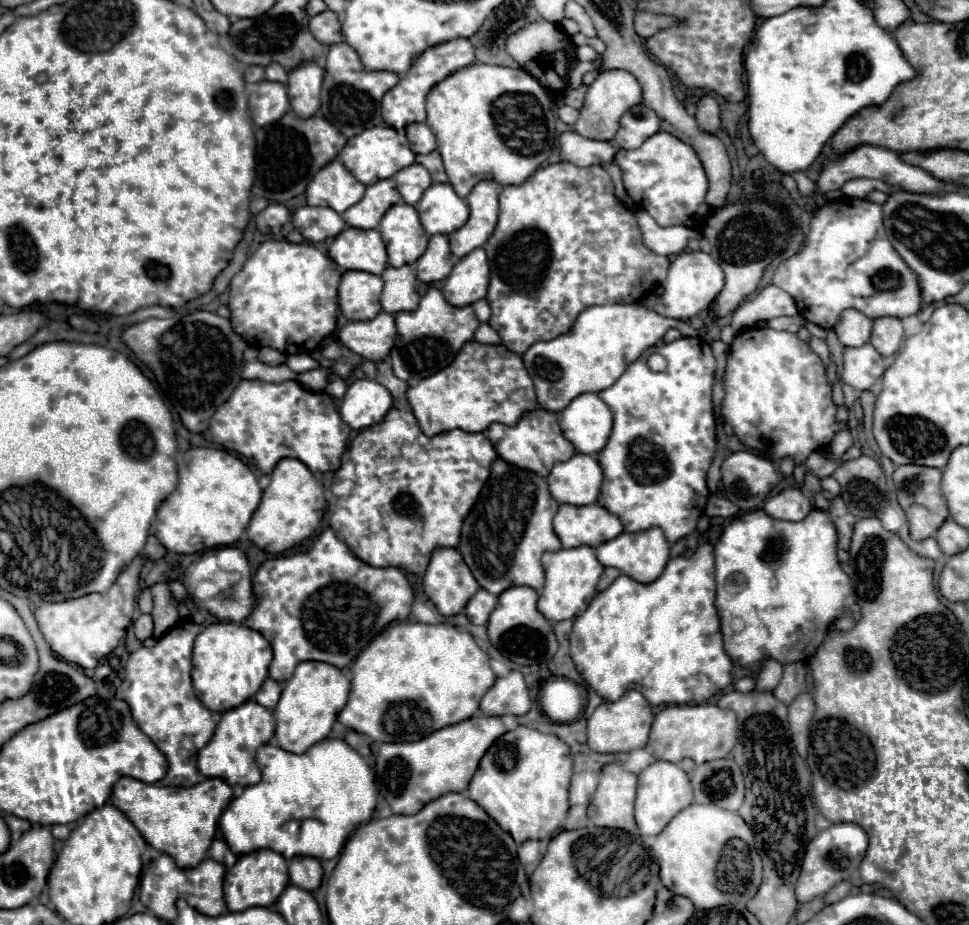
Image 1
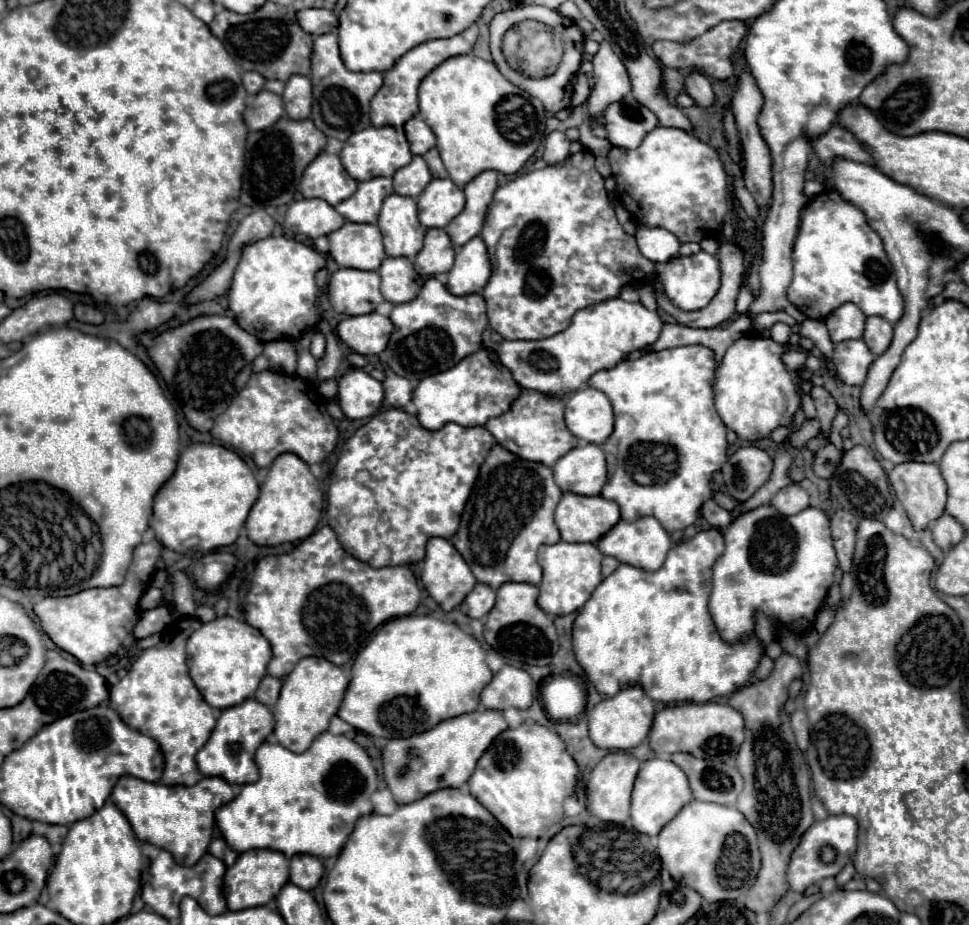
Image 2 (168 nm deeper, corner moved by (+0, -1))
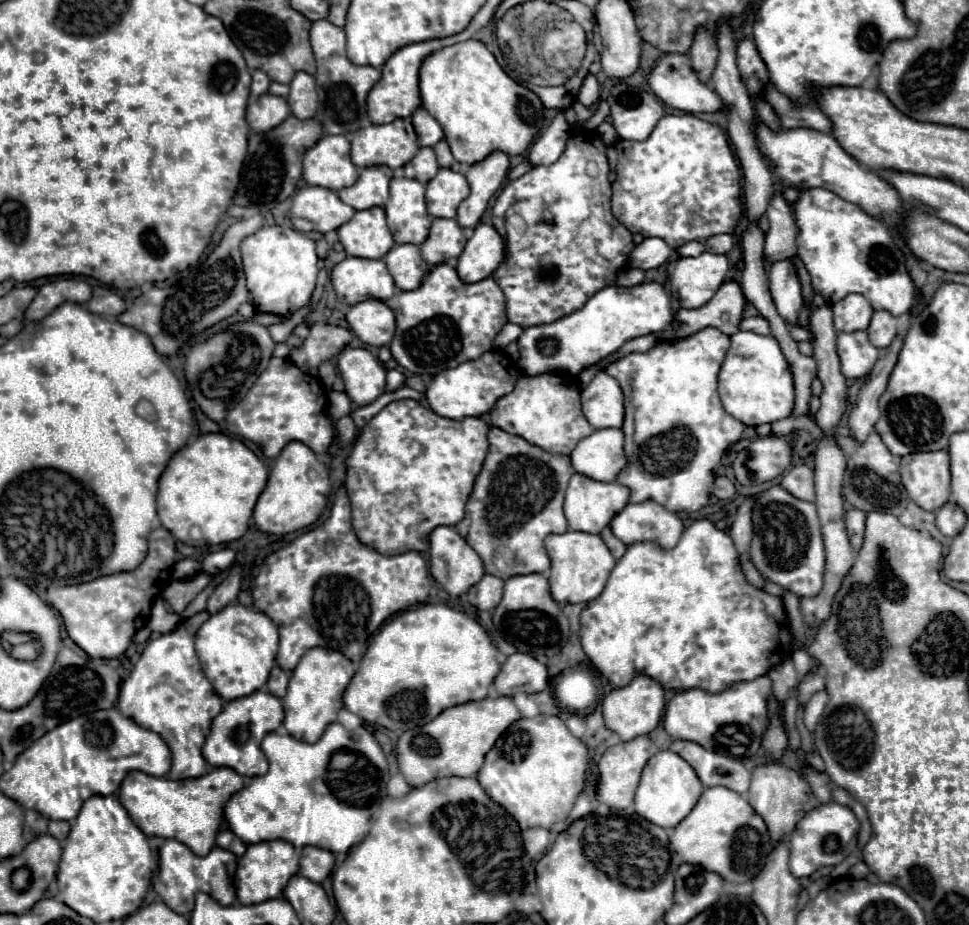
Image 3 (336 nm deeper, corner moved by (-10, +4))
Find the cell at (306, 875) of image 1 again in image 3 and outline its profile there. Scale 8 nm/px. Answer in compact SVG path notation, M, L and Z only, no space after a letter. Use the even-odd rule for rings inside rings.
M307 846L301 852L301 868L299 868L299 874L301 876L307 876L309 880L323 882L331 874L333 864L335 864L335 856L329 850Z

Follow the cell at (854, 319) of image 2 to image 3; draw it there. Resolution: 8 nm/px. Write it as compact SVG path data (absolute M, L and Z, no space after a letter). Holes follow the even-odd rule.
M849 294L843 300L835 302L831 306L833 310L833 322L835 330L839 332L855 332L855 330L867 330L867 324L871 320L873 308L861 294Z

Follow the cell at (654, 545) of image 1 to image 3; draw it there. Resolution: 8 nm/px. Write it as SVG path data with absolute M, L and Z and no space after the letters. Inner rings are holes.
M653 500L627 504L613 520L611 530L625 544L655 540L661 548L673 548L683 532L683 520Z

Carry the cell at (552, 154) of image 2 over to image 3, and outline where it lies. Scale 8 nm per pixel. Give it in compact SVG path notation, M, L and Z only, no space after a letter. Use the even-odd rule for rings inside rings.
M560 111L549 124L549 128L541 134L541 138L531 144L527 162L531 166L553 164L563 154L563 148L567 146L567 136L569 136L569 126L563 111Z

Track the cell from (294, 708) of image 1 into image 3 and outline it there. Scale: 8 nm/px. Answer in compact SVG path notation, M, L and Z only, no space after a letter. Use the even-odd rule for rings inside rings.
M311 648L303 654L301 662L291 674L287 694L283 698L284 721L283 726L291 736L297 740L315 742L325 732L327 724L337 720L337 712L343 708L343 692L355 674L355 668L349 658L345 658L341 652L335 652L331 648Z

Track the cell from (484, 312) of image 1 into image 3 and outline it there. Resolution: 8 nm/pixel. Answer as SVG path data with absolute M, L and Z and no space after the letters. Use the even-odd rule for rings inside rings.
M643 282L631 288L607 286L591 296L583 308L563 316L551 324L537 324L523 330L519 336L519 368L525 374L543 374L565 370L569 374L579 374L583 368L599 362L601 358L617 352L627 340L645 336L651 332L661 332L673 322L671 300L665 288L657 282Z

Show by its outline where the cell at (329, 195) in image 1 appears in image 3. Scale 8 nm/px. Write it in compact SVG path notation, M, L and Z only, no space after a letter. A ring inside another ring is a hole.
M323 134L315 142L315 146L311 146L303 154L303 178L307 184L323 184L323 188L339 190L339 188L347 188L347 184L355 180L355 172L359 172L359 168L349 158L349 140L345 136Z

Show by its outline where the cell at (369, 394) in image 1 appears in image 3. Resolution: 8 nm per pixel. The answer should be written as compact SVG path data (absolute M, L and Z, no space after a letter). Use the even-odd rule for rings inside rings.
M343 348L337 356L337 370L345 382L347 396L357 404L371 404L385 392L385 368L365 348Z

